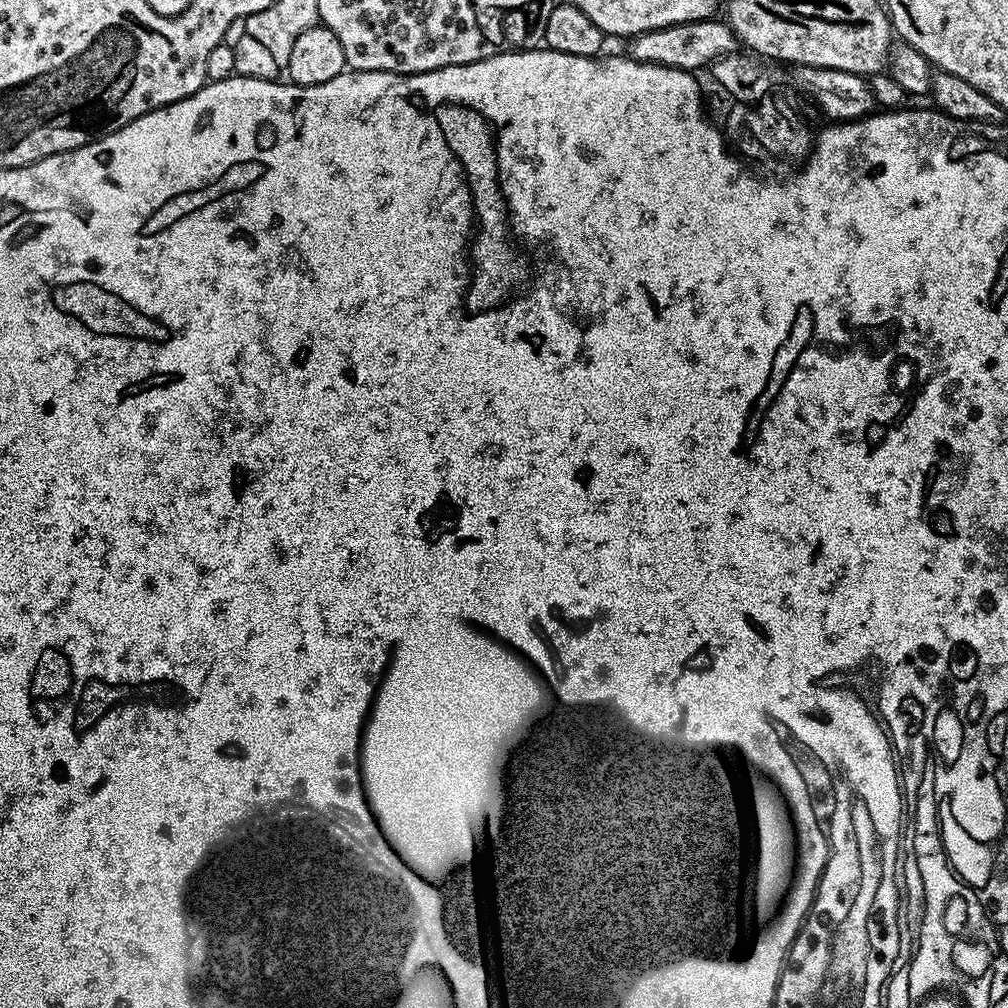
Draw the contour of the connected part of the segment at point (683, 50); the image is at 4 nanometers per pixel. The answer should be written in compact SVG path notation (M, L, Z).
M724 18L682 22L678 26L666 26L662 30L650 30L631 37L627 44L626 55L631 60L670 66L693 74L699 73L699 68L704 68L707 64L712 64L715 60L730 55L736 47L738 48L734 30Z

